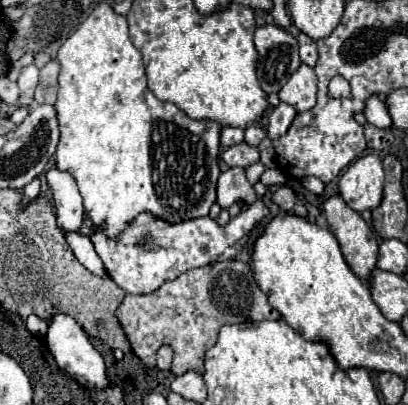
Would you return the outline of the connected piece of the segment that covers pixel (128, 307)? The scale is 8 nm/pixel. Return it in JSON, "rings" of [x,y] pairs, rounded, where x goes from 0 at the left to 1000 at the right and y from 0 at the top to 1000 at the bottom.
{"rings":[[[551,642],[551,647],[527,647],[483,667],[463,667],[444,681],[434,681],[429,691],[404,696],[395,711],[385,711],[375,726],[311,726],[301,751],[282,765],[282,780],[311,830],[311,840],[321,844],[326,869],[350,889],[350,899],[360,909],[380,904],[380,869],[400,854],[414,849],[429,869],[424,884],[424,904],[419,919],[429,928],[444,928],[463,914],[493,919],[498,923],[498,884],[502,869],[527,854],[532,844],[532,825],[537,810],[551,800],[591,800],[591,795],[640,795],[640,790],[684,790],[689,775],[659,756],[654,746],[654,726],[640,721],[640,711],[630,706],[625,686],[620,686],[620,667],[605,647],[591,642]]]}

